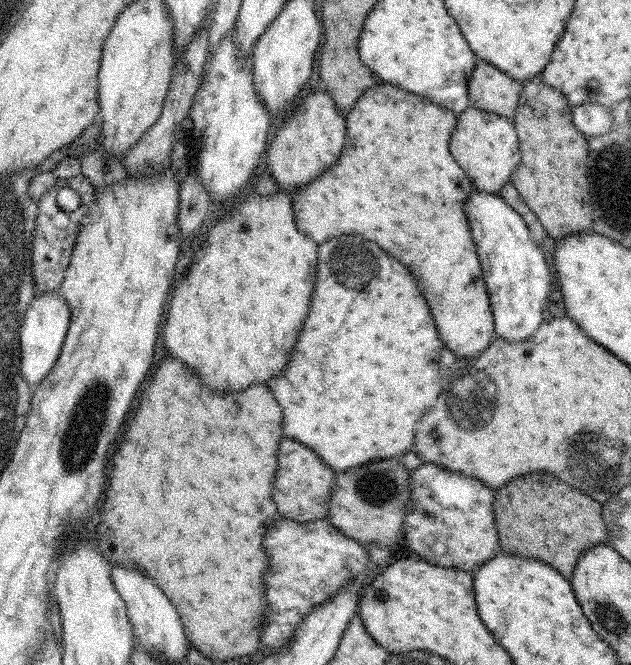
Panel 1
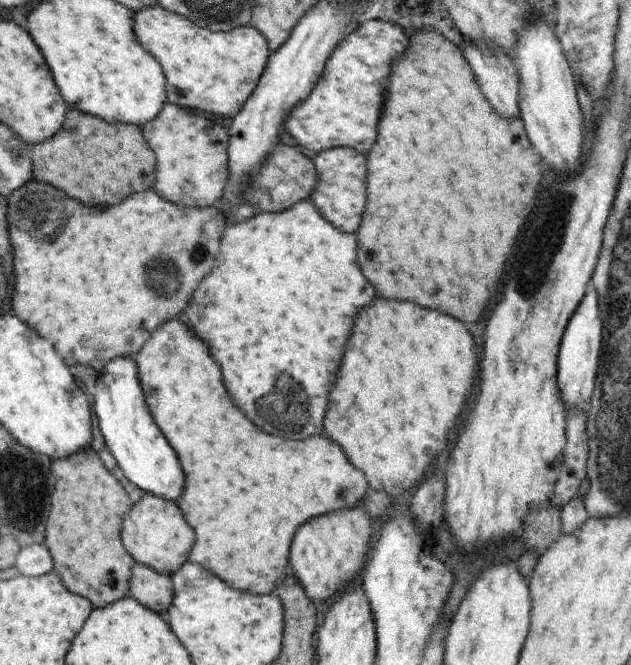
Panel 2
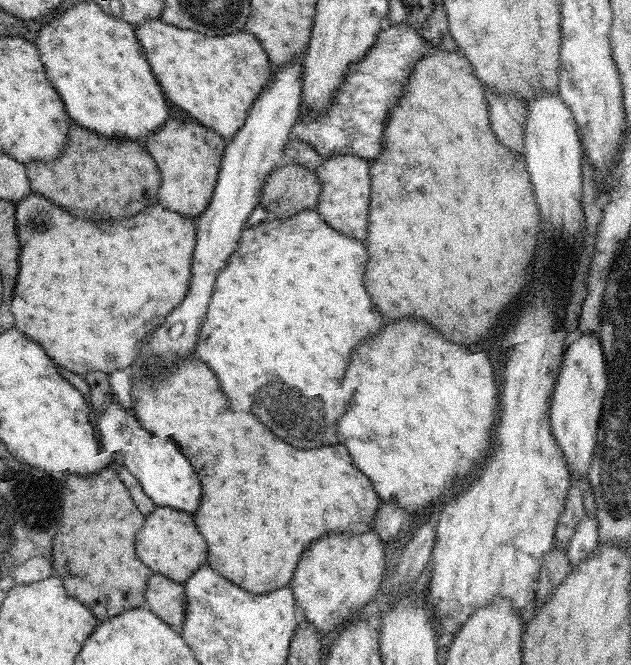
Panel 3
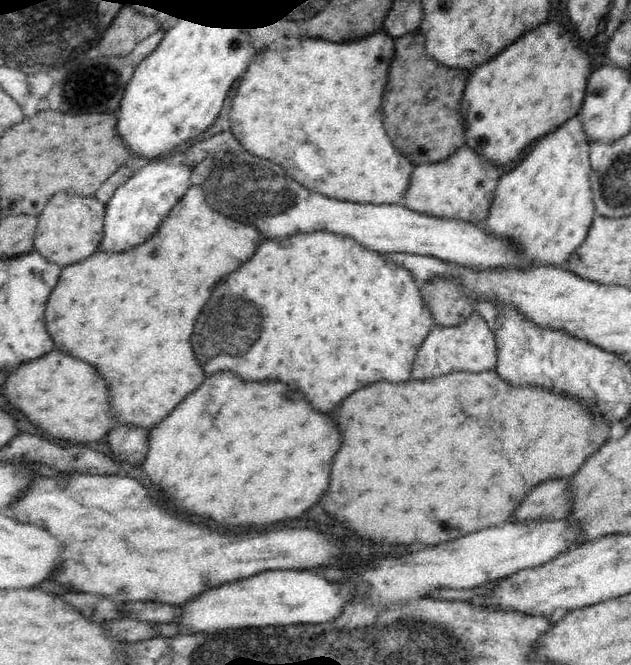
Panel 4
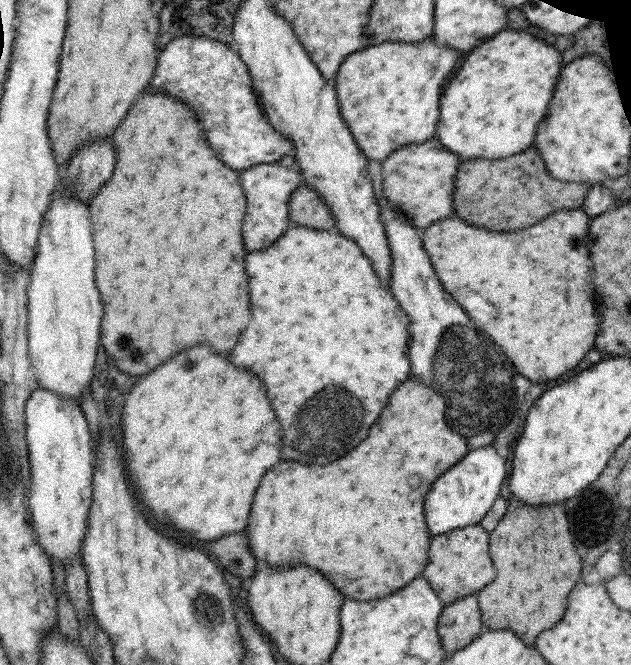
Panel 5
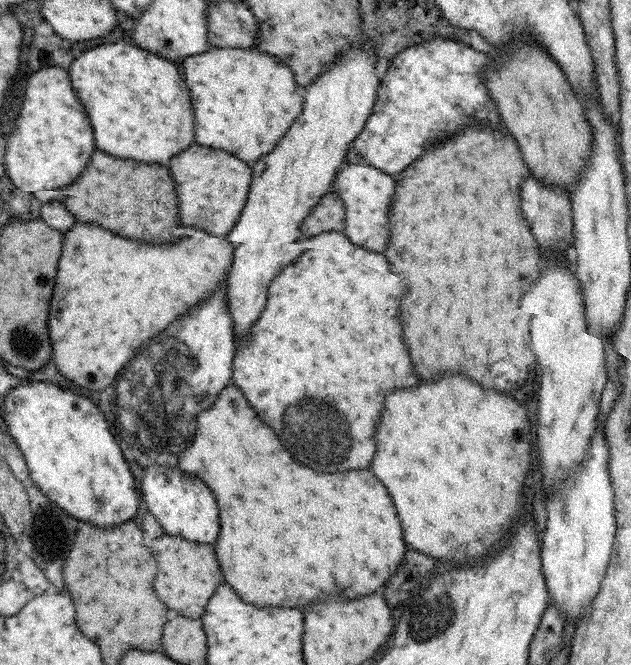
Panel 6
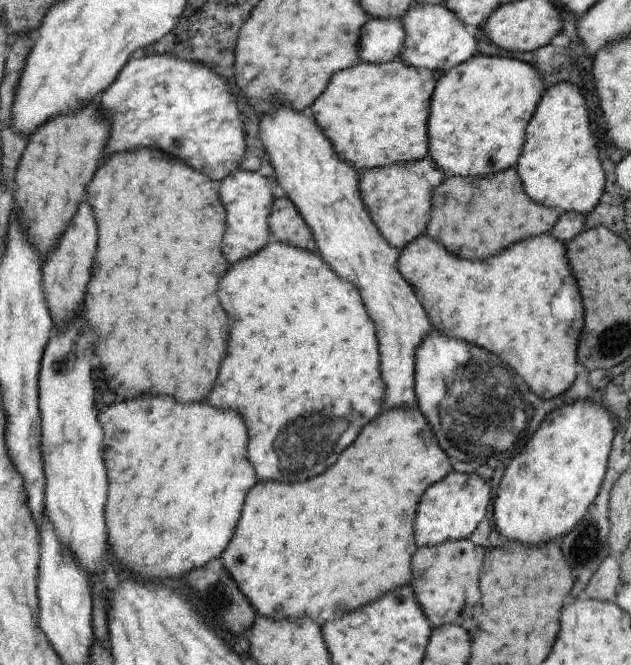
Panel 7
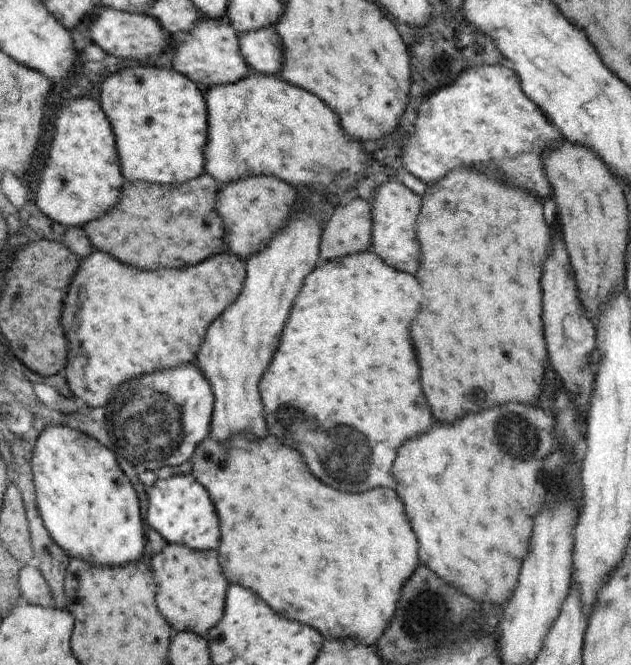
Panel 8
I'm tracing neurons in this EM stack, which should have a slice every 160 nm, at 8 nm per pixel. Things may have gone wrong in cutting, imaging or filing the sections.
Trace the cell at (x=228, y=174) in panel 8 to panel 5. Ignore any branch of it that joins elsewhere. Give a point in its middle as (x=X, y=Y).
(x=386, y=94)

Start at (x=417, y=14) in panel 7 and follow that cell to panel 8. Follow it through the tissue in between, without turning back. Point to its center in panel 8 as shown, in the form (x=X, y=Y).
(x=210, y=56)

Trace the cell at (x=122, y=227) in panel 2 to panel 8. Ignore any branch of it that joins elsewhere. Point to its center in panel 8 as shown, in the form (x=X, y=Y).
(x=121, y=323)

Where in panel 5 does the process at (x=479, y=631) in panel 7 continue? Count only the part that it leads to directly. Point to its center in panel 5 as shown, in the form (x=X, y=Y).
(x=531, y=580)

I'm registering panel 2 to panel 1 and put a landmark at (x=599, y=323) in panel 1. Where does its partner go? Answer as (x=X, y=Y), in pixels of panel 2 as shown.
(x=32, y=347)

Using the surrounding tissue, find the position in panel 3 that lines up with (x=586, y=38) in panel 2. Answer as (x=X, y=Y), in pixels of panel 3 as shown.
(x=579, y=40)

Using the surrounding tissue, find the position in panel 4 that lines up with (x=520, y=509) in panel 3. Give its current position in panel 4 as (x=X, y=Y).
(x=178, y=560)

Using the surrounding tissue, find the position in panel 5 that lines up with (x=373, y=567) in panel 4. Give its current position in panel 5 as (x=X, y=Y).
(x=73, y=320)

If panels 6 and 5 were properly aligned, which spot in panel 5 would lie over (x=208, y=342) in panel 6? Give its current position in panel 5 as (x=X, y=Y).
(x=430, y=340)

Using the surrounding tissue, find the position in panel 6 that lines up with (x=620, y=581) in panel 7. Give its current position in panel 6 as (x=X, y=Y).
(x=18, y=583)

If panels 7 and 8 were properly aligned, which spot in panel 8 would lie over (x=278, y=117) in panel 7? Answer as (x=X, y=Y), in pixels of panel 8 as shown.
(x=352, y=117)

